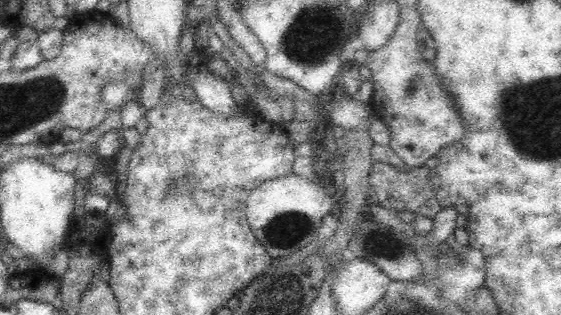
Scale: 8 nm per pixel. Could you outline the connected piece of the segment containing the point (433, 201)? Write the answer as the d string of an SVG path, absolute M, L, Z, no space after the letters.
M373 162L370 171L370 184L373 186L378 197L378 204L390 209L400 211L411 211L432 218L441 211L441 204L433 193L430 175L432 171L425 165L421 167L410 167L408 171L389 165L387 162Z

